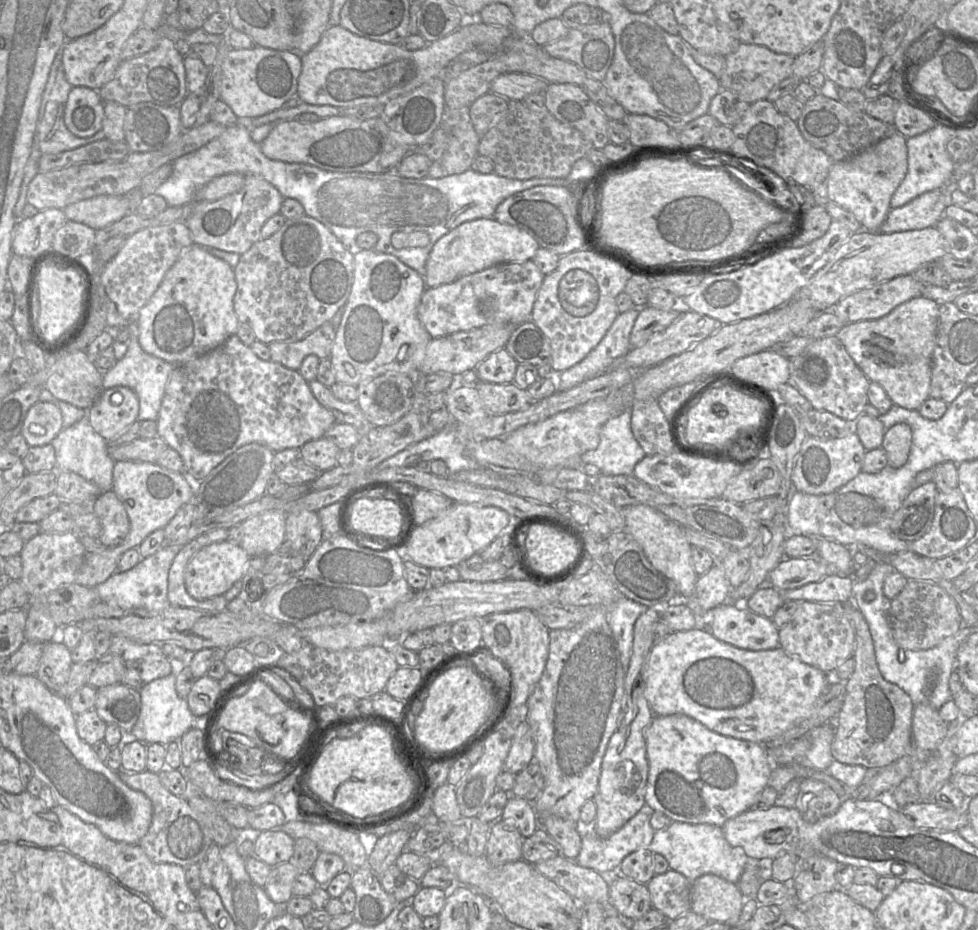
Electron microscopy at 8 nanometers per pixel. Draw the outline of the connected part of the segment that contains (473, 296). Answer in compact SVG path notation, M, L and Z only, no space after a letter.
M532 259L498 264L452 283L426 288L418 306L418 317L432 339L486 325L516 326L531 320L533 305L544 277Z

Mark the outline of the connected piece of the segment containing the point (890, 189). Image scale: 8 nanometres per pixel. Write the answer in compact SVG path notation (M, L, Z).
M896 131L893 135L843 161L834 162L826 179L826 196L846 210L852 212L869 232L879 232L891 209L893 194L908 172L907 138Z

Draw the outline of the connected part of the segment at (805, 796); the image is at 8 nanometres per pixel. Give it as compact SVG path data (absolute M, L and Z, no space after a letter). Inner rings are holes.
M805 779L800 782L794 807L805 821L815 823L834 814L842 801L843 799L824 782Z

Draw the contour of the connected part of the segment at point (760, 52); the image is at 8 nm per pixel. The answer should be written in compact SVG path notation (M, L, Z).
M740 44L735 52L725 56L726 66L719 83L722 89L730 90L742 101L753 104L766 99L775 85L791 75L794 59L793 56L773 52L765 46Z

